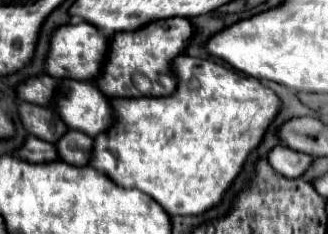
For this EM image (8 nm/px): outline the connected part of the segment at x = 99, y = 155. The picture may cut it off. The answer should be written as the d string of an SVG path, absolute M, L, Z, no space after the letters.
M177 57L173 67L179 75L175 95L113 99L117 123L95 137L91 167L107 173L121 187L147 193L171 215L201 215L223 201L225 191L243 171L249 153L261 145L275 115L281 111L281 99L259 79L237 73L211 59Z

